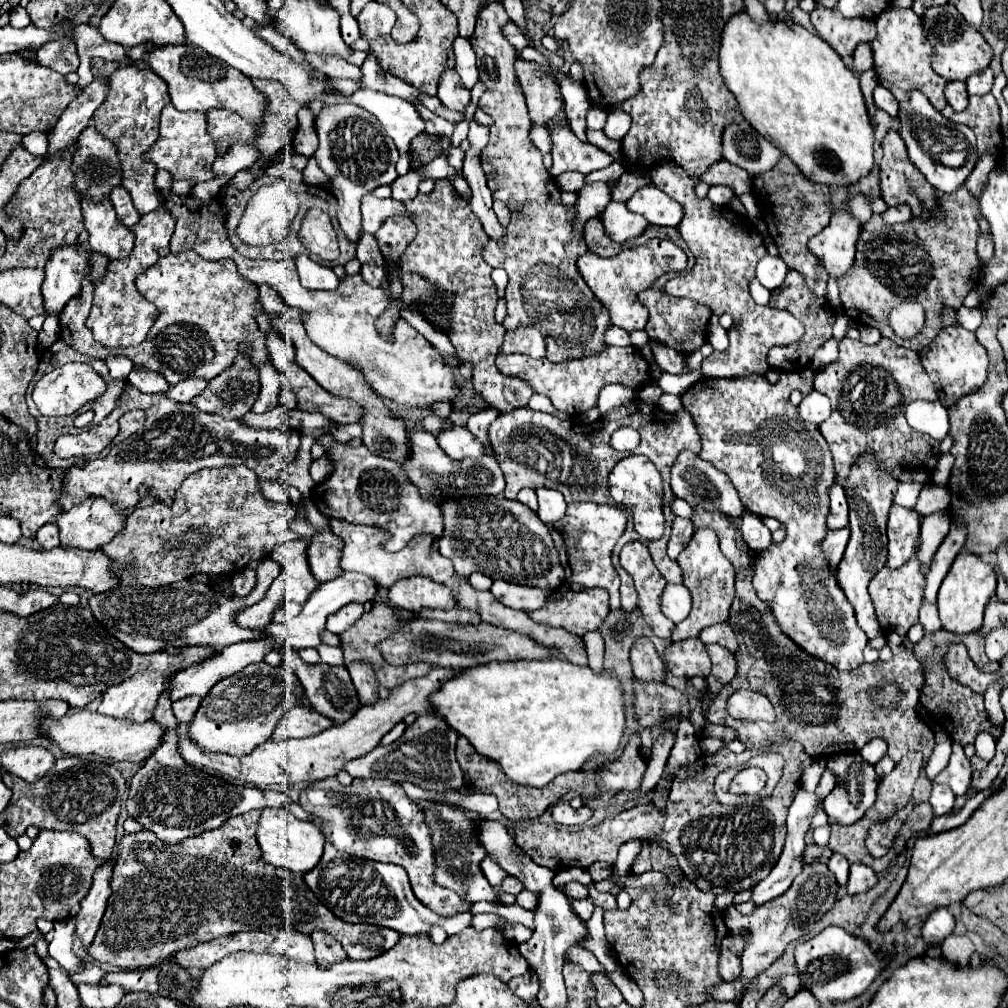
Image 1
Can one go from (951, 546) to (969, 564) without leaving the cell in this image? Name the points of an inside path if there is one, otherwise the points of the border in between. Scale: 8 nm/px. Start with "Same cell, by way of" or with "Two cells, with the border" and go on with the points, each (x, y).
Two cells, with the border (937, 604), (938, 591), (942, 586), (942, 581), (944, 581), (944, 577), (948, 574), (956, 557), (963, 550)

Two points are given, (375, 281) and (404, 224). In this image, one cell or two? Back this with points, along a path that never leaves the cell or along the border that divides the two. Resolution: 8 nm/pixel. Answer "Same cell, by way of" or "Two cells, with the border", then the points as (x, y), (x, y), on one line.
Two cells, with the border (375, 234), (378, 245), (380, 246), (380, 251), (382, 252), (382, 255), (385, 259), (386, 271), (388, 272)

